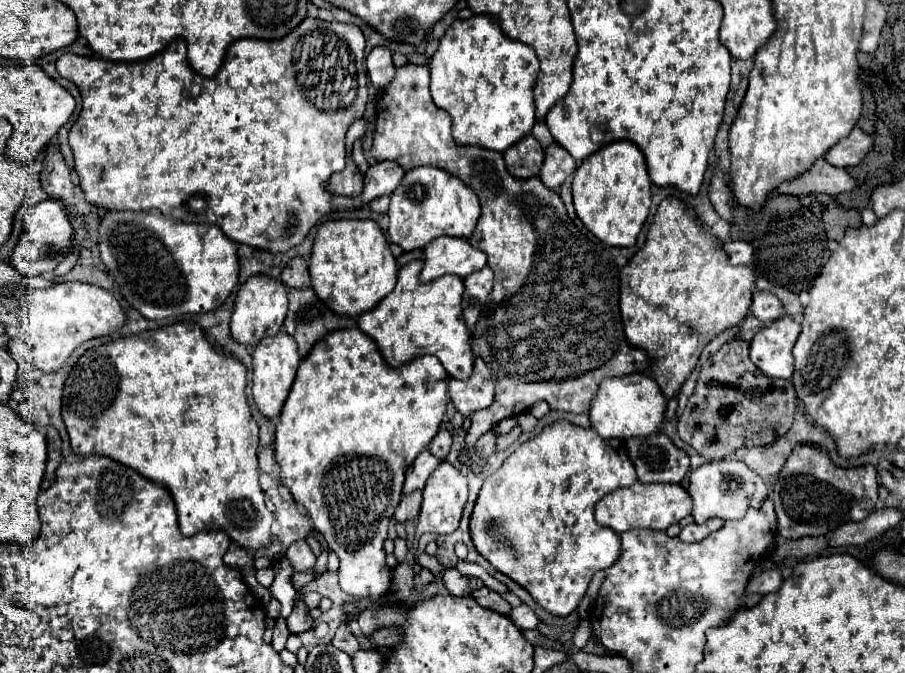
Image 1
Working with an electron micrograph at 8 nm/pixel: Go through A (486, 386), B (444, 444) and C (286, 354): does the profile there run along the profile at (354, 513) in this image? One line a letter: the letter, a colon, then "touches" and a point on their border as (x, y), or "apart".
A: touches (447, 389)
B: touches (434, 436)
C: touches (290, 388)

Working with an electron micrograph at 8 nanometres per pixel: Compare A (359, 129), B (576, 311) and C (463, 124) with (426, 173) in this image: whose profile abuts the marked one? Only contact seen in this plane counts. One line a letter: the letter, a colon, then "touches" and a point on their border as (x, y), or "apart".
A: apart
B: touches (462, 181)
C: apart

